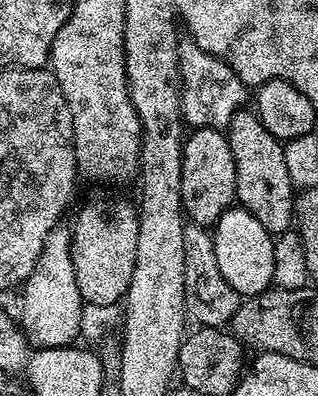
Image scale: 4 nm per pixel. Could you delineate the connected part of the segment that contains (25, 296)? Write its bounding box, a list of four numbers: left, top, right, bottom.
[19,224,81,347]

